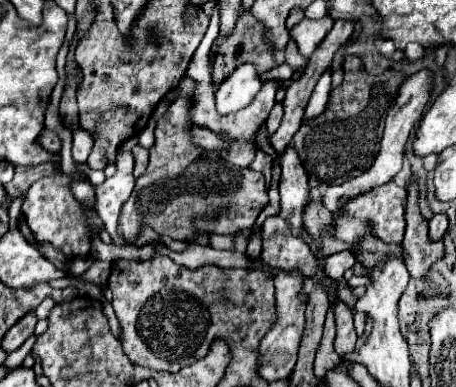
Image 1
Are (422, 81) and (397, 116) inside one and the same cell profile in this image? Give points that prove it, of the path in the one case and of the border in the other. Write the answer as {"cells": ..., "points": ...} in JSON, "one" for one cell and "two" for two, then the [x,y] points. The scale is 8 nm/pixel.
{"cells":"one","points":[[416,100],[398,116]]}

